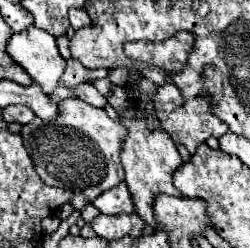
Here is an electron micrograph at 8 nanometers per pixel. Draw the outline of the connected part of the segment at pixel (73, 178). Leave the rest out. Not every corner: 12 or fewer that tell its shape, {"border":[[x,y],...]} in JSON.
{"border":[[78,98],[20,136],[48,186],[122,182],[126,128]]}

